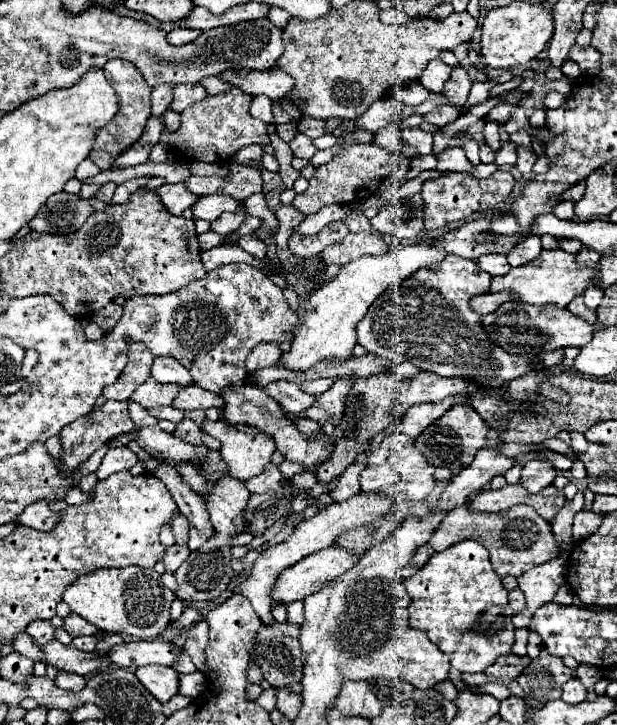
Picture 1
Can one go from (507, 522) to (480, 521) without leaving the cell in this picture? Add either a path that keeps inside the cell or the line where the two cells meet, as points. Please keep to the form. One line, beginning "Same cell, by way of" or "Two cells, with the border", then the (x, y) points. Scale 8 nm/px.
Same cell, by way of (494, 521)

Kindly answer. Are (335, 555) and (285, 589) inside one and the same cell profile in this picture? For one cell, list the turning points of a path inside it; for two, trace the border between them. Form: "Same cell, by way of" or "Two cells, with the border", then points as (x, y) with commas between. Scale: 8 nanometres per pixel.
Same cell, by way of (318, 568)

